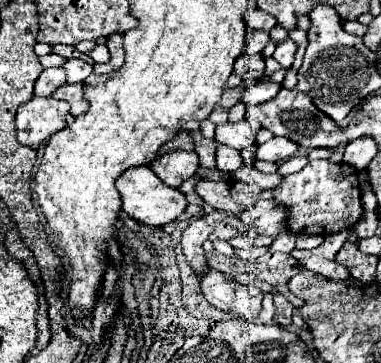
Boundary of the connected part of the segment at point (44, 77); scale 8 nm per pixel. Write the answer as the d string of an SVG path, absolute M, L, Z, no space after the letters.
M45 68L35 82L35 96L51 96L51 92L65 84L63 68Z

